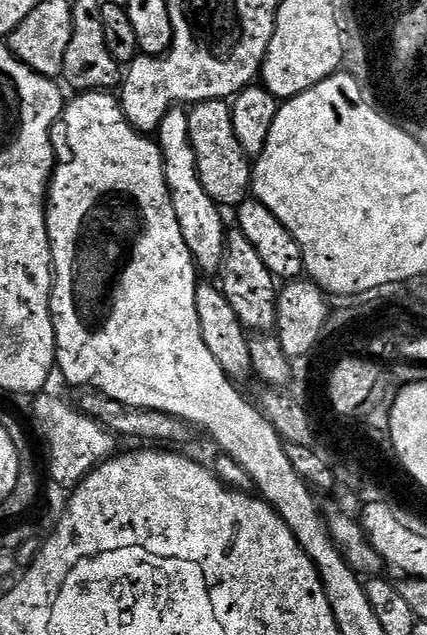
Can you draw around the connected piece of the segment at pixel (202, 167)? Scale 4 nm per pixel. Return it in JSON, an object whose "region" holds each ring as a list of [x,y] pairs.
{"region":[[[206,100],[194,105],[187,112],[187,116],[188,136],[191,139],[193,154],[196,155],[196,172],[201,186],[217,205],[224,209],[238,209],[249,196],[252,165],[241,150],[237,136],[233,134],[230,103],[227,100]]]}

